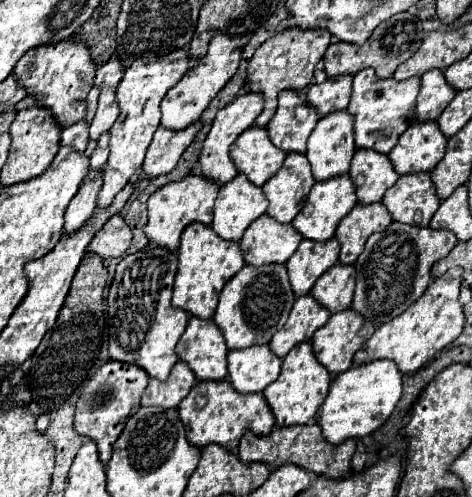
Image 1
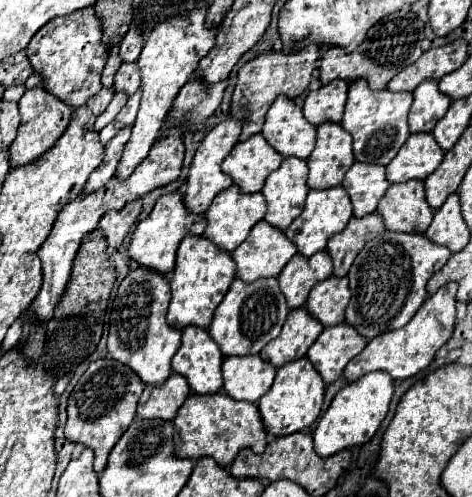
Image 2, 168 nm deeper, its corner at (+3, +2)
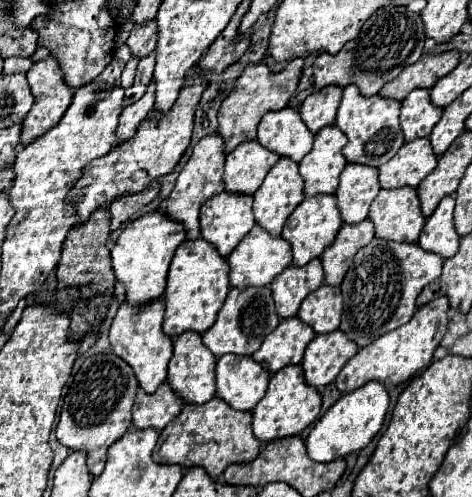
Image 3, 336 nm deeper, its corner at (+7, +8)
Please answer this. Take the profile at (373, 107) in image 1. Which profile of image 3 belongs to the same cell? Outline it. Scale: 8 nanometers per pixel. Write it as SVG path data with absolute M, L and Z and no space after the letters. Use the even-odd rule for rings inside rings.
M355 84L343 88L343 100L337 110L335 126L349 138L349 144L343 148L343 154L349 162L367 164L367 166L383 166L397 150L405 144L403 130L399 124L399 110L401 102L383 98L379 94L375 96L361 96L359 88Z

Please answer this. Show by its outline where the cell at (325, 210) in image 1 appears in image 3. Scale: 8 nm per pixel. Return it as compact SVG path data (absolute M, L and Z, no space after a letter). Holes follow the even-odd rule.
M317 194L317 196L307 196L287 218L285 228L283 228L283 238L293 248L293 264L301 266L307 264L309 260L317 258L323 254L323 250L335 240L337 230L343 226L341 212L337 208L337 198L335 194Z

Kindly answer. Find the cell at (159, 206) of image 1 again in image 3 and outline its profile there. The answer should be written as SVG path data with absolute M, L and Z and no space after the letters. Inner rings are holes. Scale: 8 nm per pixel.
M161 210L147 212L123 228L119 240L111 250L111 258L113 258L113 270L117 280L125 284L125 298L133 306L147 304L149 300L163 296L173 252L183 240L187 240L187 232L181 226L181 222L171 220Z

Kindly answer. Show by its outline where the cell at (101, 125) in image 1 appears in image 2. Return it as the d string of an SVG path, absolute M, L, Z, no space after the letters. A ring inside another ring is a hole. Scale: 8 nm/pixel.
M125 62L121 64L117 76L115 76L115 82L113 82L113 88L119 92L119 90L125 90L129 96L133 96L137 92L141 84L141 74L139 74L139 68L137 68L137 62Z

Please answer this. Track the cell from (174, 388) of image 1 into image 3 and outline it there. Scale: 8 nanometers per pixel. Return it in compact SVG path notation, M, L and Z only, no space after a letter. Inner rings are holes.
M163 382L153 394L147 394L139 388L133 406L133 426L163 430L173 420L173 416L181 412L181 408L183 400L173 394L173 388L169 388L167 382Z

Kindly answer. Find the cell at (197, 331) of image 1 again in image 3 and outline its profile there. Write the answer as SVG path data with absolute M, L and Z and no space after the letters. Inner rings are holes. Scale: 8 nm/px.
M183 332L181 336L177 336L177 340L173 344L173 356L169 360L167 380L169 380L171 388L185 402L203 404L215 396L215 362L217 362L217 358L213 356L213 352L209 352L209 348L205 348L205 344L201 342L201 334Z

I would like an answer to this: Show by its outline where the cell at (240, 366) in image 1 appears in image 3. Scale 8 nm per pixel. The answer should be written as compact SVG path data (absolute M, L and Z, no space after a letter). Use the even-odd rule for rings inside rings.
M225 354L217 360L217 396L235 410L253 410L265 396L271 374L251 356Z

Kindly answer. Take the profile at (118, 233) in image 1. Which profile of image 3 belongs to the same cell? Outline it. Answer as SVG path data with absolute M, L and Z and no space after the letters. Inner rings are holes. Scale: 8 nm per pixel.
M151 182L145 190L131 196L121 196L119 200L115 200L107 208L107 212L111 214L111 228L117 230L125 222L129 222L131 216L137 214L145 204L149 204L157 194L159 194L159 182Z

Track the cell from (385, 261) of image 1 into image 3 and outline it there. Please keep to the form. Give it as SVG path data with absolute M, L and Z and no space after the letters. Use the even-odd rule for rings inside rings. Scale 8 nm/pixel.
M373 238L365 248L357 252L349 272L341 282L341 294L345 300L345 312L341 318L341 330L357 344L367 346L379 336L403 326L417 310L417 296L423 286L441 276L443 258L433 252L425 252L419 244L393 242Z

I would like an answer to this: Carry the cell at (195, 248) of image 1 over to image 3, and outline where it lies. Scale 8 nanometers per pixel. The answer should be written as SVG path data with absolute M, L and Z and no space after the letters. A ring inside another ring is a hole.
M185 240L181 246L177 246L169 276L167 276L167 288L163 294L165 300L165 320L163 330L171 338L183 334L185 330L205 332L215 322L215 316L219 308L223 306L223 300L229 292L229 264L215 246L211 246L207 240Z

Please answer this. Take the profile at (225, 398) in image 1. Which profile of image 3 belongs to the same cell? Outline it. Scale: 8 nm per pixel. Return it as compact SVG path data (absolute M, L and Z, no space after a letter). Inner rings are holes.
M215 396L203 406L183 406L183 410L161 430L159 448L157 454L153 454L153 460L159 464L179 464L183 468L203 466L207 474L217 480L229 464L255 460L259 448L261 442L251 430L251 412L237 412Z

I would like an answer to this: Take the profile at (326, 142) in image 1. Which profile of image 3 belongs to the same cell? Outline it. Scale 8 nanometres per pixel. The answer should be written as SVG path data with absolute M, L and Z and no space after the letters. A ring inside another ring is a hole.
M325 126L315 134L313 150L299 162L299 174L305 180L305 196L335 194L339 174L347 164L343 146L347 136L337 126Z

